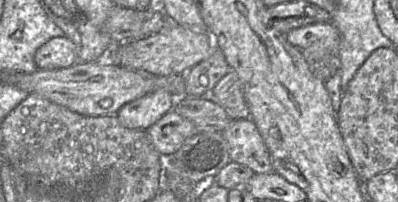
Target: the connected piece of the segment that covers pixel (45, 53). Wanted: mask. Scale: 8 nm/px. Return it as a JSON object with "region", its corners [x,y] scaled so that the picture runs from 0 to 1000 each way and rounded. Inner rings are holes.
{"region":[[[136,183],[101,228],[85,277],[95,347],[141,347],[191,312],[188,218],[168,183]]]}

